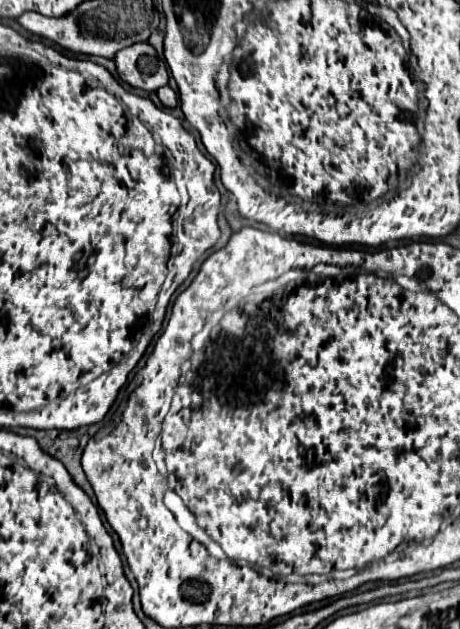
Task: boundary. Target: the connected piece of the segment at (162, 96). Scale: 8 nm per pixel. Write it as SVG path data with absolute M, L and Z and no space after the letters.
M163 86L157 90L157 96L165 108L175 108L177 106L177 94L171 90L171 86Z

